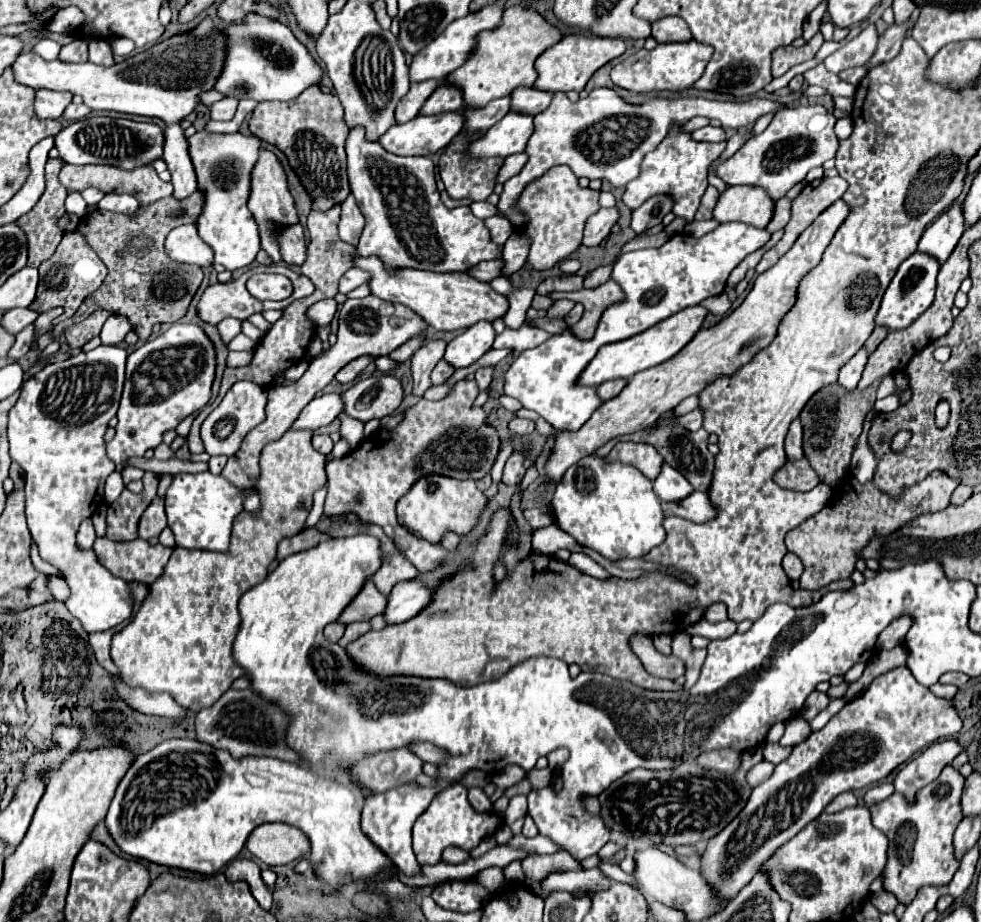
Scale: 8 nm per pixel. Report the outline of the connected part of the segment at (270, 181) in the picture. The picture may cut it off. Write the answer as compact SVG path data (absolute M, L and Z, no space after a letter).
M260 149L260 159L258 159L258 165L254 167L254 173L252 173L252 193L250 193L248 207L258 223L261 248L272 257L272 261L278 263L282 257L280 257L280 249L278 249L278 241L276 241L276 231L298 223L298 213L294 207L294 199L292 199L288 185L286 185L284 169L272 151Z

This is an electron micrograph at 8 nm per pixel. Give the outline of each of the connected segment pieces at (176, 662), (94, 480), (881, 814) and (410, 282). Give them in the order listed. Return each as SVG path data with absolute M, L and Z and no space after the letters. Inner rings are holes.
M290 429L280 439L270 441L260 457L262 475L256 483L262 501L262 515L254 517L246 511L238 515L238 521L232 529L230 553L206 553L206 551L188 551L188 549L174 549L172 557L166 565L166 575L162 581L156 581L150 587L150 597L142 603L136 617L114 635L112 641L112 661L122 673L122 681L130 687L144 687L146 691L166 691L174 697L174 701L190 711L200 711L210 707L218 701L230 685L244 675L244 669L234 663L232 645L240 627L240 613L238 613L238 599L242 593L258 585L266 579L270 563L276 559L276 545L284 537L296 535L310 513L312 495L326 483L324 473L324 455L312 447L310 429Z
M100 345L88 353L78 353L62 363L46 365L36 377L28 379L22 385L22 393L18 403L10 411L10 457L20 463L26 473L26 519L28 529L32 533L34 543L38 545L38 553L44 561L52 563L64 573L64 579L70 587L70 599L66 601L68 611L82 623L82 629L90 633L106 631L122 621L126 621L132 613L134 597L132 589L120 577L114 577L106 567L98 565L94 555L82 555L76 547L76 533L84 519L92 517L96 507L104 499L104 481L114 471L114 463L106 457L104 433L108 421L116 417L116 409L122 395L124 385L124 369L126 369L128 351L118 345Z
M948 765L936 781L916 793L914 803L908 803L902 793L894 793L888 799L868 807L874 827L880 829L890 841L888 863L880 873L882 887L884 891L896 895L900 903L910 905L910 901L916 897L916 891L924 885L950 883L958 871L960 863L954 857L952 835L964 817L960 807L962 789L964 777L952 765Z
M356 257L354 267L366 269L372 275L370 289L376 297L410 307L438 331L468 329L478 321L494 323L496 319L502 319L508 311L508 301L504 295L496 293L488 283L474 279L468 273L426 273L418 269L400 269L396 273L388 273L382 261L378 261L376 257Z

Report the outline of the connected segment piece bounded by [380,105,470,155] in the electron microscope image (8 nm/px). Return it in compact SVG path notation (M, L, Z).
M464 105L458 111L438 113L438 115L418 115L416 119L394 125L386 137L382 137L382 145L386 151L394 155L430 155L444 149L464 127L464 111L470 109Z

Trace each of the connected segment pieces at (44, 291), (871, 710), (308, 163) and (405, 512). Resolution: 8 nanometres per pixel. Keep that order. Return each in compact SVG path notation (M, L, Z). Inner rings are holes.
M78 229L70 231L70 233L66 233L62 237L62 243L58 245L56 253L50 259L42 261L42 265L40 265L38 295L32 301L30 309L38 311L38 313L44 313L44 311L48 311L52 307L62 307L64 313L54 323L66 321L66 319L70 319L76 313L76 309L80 307L80 303L102 285L106 273L108 273L106 265L102 265L102 261L98 259L98 255L86 243L86 237Z
M898 667L882 673L858 699L846 703L822 731L810 733L806 741L796 745L790 757L776 765L772 777L752 791L742 813L708 841L702 855L702 875L722 897L734 899L758 873L758 865L814 821L836 795L886 779L914 753L938 737L956 735L960 729L962 721L954 705L918 685L910 669Z
M310 87L294 101L262 101L254 109L248 127L252 135L278 147L288 157L290 167L296 171L302 187L312 199L314 211L328 211L346 201L350 195L344 151L348 129L342 121L338 97Z
M430 475L420 479L414 489L410 489L410 493L398 501L398 523L412 531L412 535L418 539L436 545L448 531L454 531L456 535L468 535L476 527L486 505L488 499L482 495L482 491L478 491L472 479L458 481L442 475Z

